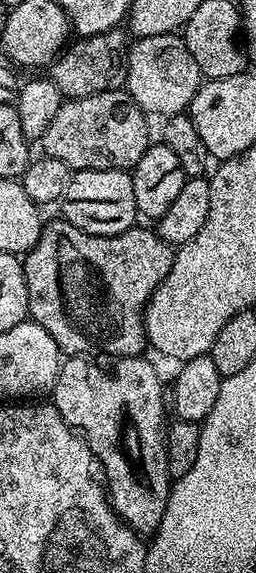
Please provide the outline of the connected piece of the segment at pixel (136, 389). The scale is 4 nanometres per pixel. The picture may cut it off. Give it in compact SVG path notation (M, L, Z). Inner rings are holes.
M84 356L65 357L60 363L58 380L50 392L51 405L55 406L56 411L58 411L58 413L62 416L62 420L66 420L66 424L68 426L71 426L73 430L79 432L82 435L84 441L87 442L88 446L92 449L92 454L97 460L99 469L102 471L102 482L108 491L108 501L111 502L112 507L114 508L114 512L121 518L122 521L124 521L124 523L127 524L129 528L136 531L136 533L141 536L151 536L155 534L157 528L164 524L164 514L162 512L162 504L160 504L160 502L154 502L154 500L148 496L148 492L146 492L146 490L142 490L138 484L136 484L136 494L132 494L132 482L130 482L132 478L130 478L130 470L128 470L128 466L126 466L126 462L124 462L124 452L122 452L122 446L120 446L120 416L122 416L122 404L126 404L126 406L128 406L128 412L130 412L130 414L132 414L132 408L134 408L134 412L136 412L136 414L132 414L132 416L134 416L134 422L136 422L136 418L142 418L142 420L146 422L144 426L150 426L150 424L152 424L152 428L158 428L158 434L163 434L163 436L160 437L160 444L167 444L168 436L166 433L166 420L164 416L164 406L166 410L166 386L163 386L163 384L160 383L159 372L156 371L155 368L152 367L146 359L147 357L144 356L122 358L115 363L116 367L114 367L112 371L108 371L103 370L103 368L100 366L95 366L95 364L92 362L88 362L92 360L89 360Z

